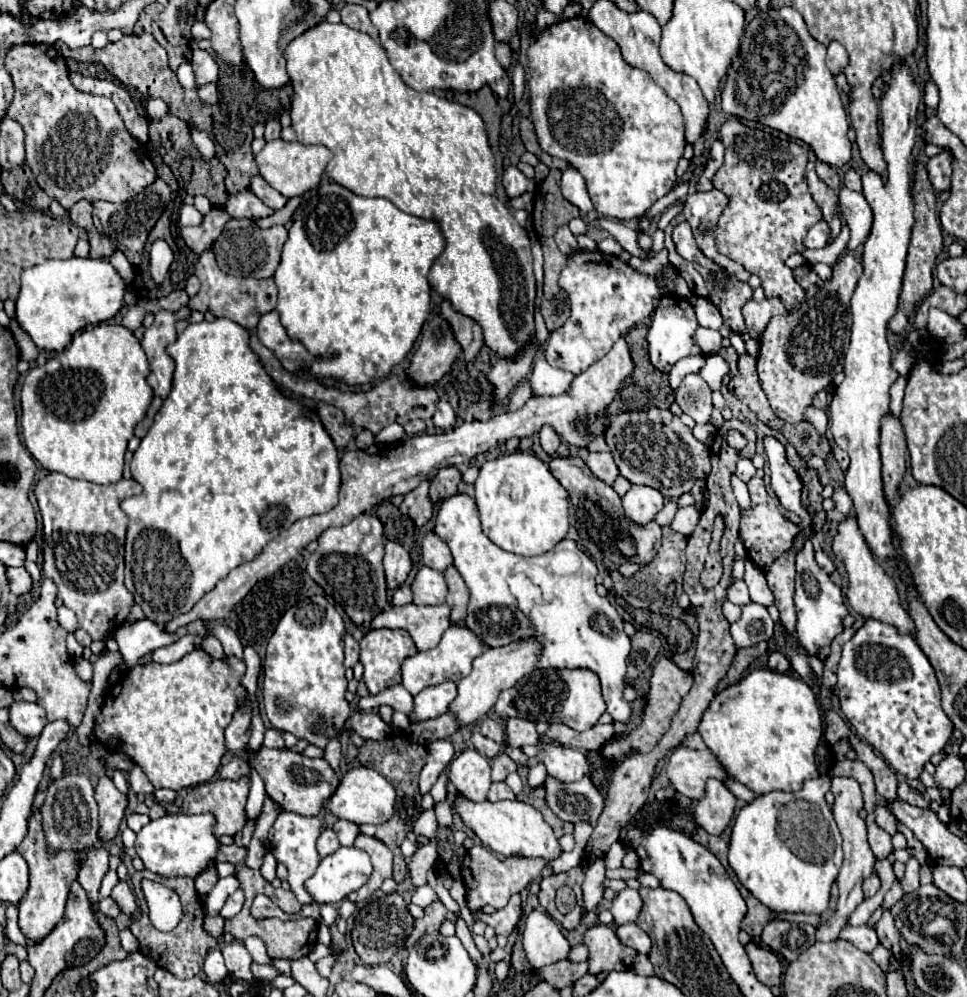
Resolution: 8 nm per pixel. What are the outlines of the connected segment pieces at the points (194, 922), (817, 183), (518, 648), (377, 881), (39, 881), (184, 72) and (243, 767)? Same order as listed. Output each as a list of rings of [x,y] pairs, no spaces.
[[[136,871],[132,875],[132,891],[136,895],[136,905],[138,905],[138,913],[130,919],[128,929],[134,933],[134,937],[140,941],[140,953],[144,953],[146,957],[152,957],[156,961],[158,967],[170,971],[172,975],[180,977],[180,979],[190,979],[194,975],[200,973],[202,965],[204,965],[204,957],[210,949],[214,949],[218,945],[218,939],[214,939],[206,929],[204,929],[204,907],[202,901],[196,893],[194,887],[194,879],[192,877],[176,877],[176,879],[164,879],[164,883],[172,889],[176,889],[176,893],[180,895],[182,907],[184,907],[184,917],[178,923],[176,929],[172,929],[170,933],[162,933],[158,931],[150,919],[148,919],[148,907],[144,901],[144,895],[140,891],[140,879],[146,875],[140,875],[140,871]]]
[[[814,161],[808,163],[806,177],[808,181],[808,189],[810,189],[810,195],[812,195],[812,199],[818,203],[824,221],[830,225],[830,241],[828,241],[828,243],[832,243],[832,241],[838,237],[838,233],[840,233],[838,195],[833,189],[830,189],[828,185],[824,185],[824,183],[816,177],[816,173],[814,173]]]
[[[528,639],[524,643],[510,643],[510,645],[498,647],[498,649],[486,649],[482,655],[478,655],[472,663],[472,673],[458,683],[458,697],[450,705],[450,713],[456,717],[458,727],[472,725],[480,717],[484,717],[494,707],[498,695],[504,689],[510,689],[522,677],[526,677],[534,671],[538,659],[540,659],[540,647],[532,639]]]
[[[362,833],[356,837],[354,847],[366,851],[372,859],[374,871],[372,871],[368,883],[366,883],[366,889],[372,893],[372,891],[380,889],[384,879],[392,877],[392,851],[382,841],[378,841],[374,837],[368,837],[368,835],[362,835]]]
[[[36,809],[32,813],[30,831],[16,851],[26,859],[28,867],[30,867],[30,887],[28,887],[28,893],[24,895],[24,899],[18,905],[18,909],[20,909],[18,923],[20,923],[22,933],[26,935],[26,939],[42,941],[56,927],[56,923],[64,915],[64,905],[68,901],[70,885],[76,881],[76,875],[78,875],[76,851],[58,851],[58,853],[50,851],[50,847],[46,843],[46,837],[44,837],[44,831],[42,831],[40,809]]]
[[[190,63],[180,65],[178,71],[176,71],[176,75],[178,75],[178,81],[180,81],[182,87],[186,87],[186,89],[196,89],[196,75],[192,73],[192,65],[190,65]]]
[[[232,757],[230,761],[226,761],[222,767],[220,767],[220,773],[218,777],[220,779],[240,779],[244,775],[250,773],[250,767],[248,763],[242,759],[242,757]]]

